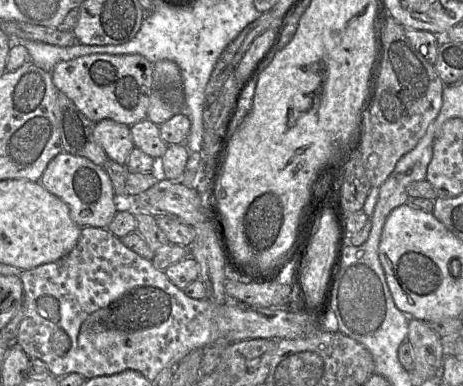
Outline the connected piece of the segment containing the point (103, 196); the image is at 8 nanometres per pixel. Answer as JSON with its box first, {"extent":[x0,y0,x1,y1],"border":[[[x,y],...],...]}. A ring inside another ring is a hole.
{"extent":[40,151,123,228],"border":[[[64,151],[48,163],[40,178],[40,184],[68,205],[70,216],[79,227],[107,228],[117,211],[123,207],[102,166]]]}

